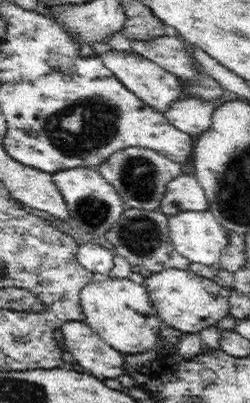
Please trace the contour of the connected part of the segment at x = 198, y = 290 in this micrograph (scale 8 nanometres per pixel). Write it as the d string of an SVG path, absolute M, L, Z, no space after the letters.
M171 268L152 273L143 284L163 326L176 328L183 333L198 334L200 330L217 325L221 318L228 316L231 289L222 287L215 278L199 276L189 268L186 270Z

